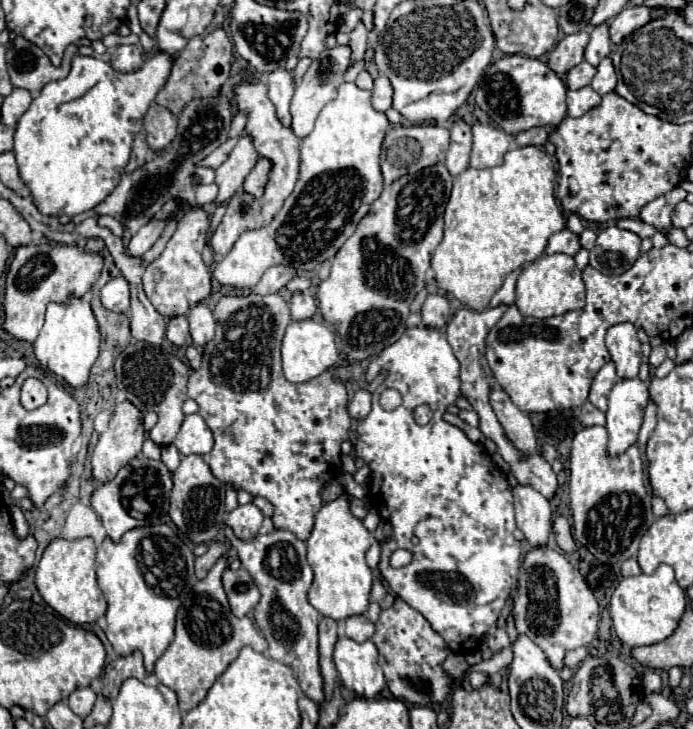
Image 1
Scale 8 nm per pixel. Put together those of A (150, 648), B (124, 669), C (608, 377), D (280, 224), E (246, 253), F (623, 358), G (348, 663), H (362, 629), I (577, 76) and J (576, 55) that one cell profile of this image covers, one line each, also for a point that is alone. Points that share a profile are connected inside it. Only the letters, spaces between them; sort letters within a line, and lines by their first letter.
A
B
C
D E
F
G
H
I
J

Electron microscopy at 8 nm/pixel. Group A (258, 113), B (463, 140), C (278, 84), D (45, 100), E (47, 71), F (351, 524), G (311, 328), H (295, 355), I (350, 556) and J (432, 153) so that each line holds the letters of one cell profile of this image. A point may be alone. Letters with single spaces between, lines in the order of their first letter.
A
B
C
D
E
F I
G H
J

